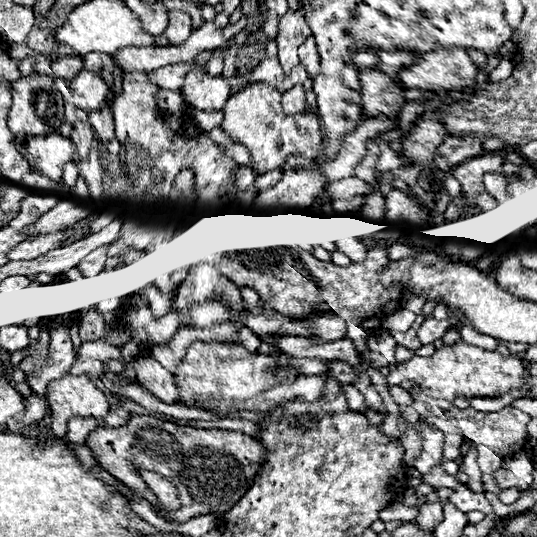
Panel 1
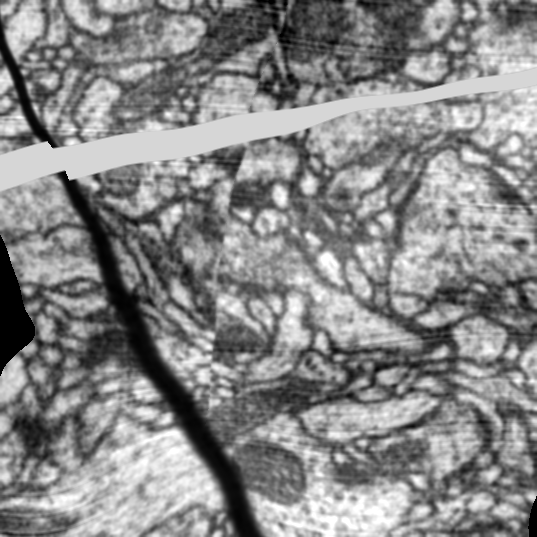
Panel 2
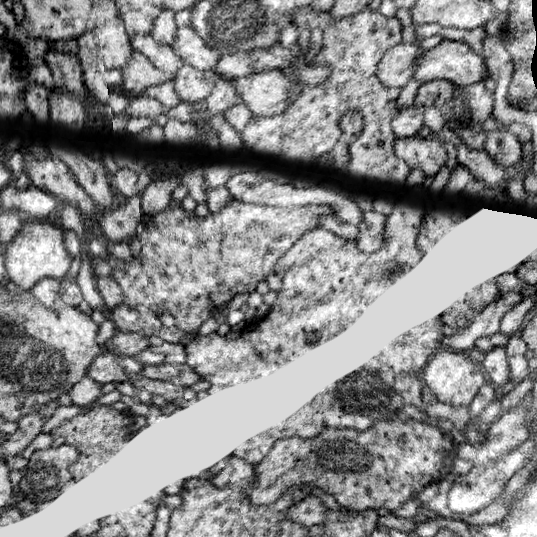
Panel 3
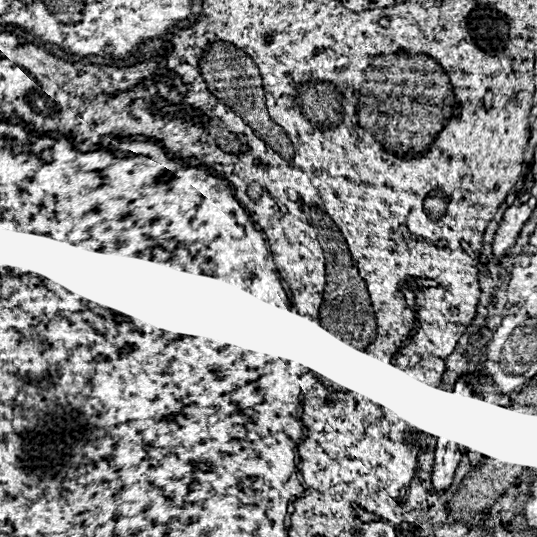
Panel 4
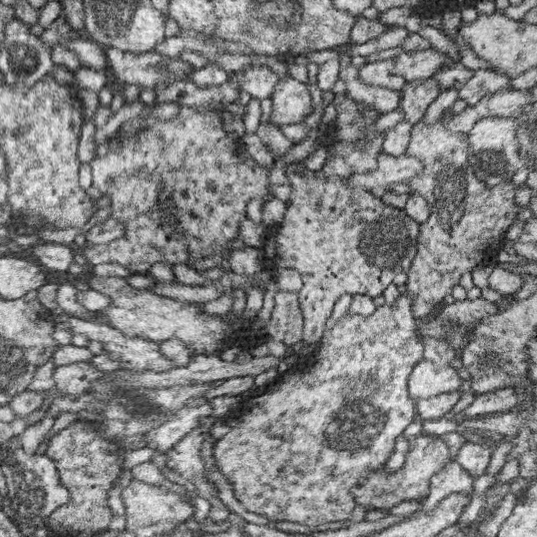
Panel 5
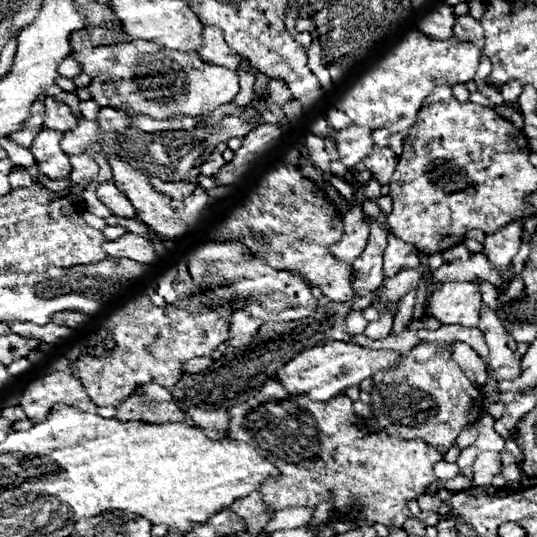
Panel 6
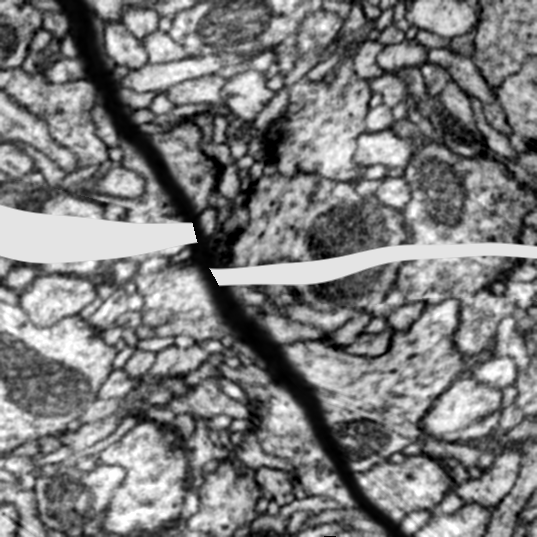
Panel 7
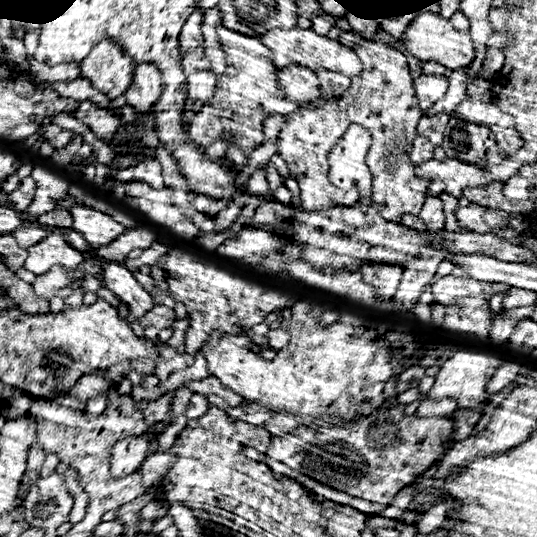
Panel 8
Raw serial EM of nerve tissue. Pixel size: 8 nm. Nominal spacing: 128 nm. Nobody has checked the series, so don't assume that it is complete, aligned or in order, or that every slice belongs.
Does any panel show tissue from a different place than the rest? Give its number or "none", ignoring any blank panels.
4

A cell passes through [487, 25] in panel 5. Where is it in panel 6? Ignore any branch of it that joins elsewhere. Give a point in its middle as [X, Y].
[168, 23]

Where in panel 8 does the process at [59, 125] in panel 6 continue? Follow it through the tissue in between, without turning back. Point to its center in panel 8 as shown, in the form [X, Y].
[427, 90]

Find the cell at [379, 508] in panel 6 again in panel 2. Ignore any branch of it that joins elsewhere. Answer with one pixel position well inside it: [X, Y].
[298, 521]

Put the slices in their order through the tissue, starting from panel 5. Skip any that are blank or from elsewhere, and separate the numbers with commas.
5, 7, 3, 8, 1, 2, 6

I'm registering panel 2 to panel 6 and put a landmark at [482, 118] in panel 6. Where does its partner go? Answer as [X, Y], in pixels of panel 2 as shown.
[474, 172]

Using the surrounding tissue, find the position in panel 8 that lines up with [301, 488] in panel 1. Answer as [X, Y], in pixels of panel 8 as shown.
[253, 475]

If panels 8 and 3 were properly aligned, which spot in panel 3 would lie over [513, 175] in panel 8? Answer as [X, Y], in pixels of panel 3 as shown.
[506, 139]

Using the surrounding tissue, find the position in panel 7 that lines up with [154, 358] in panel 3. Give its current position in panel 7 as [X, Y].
[180, 355]

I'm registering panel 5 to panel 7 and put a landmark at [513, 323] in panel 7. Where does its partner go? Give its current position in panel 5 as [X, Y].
[460, 307]

